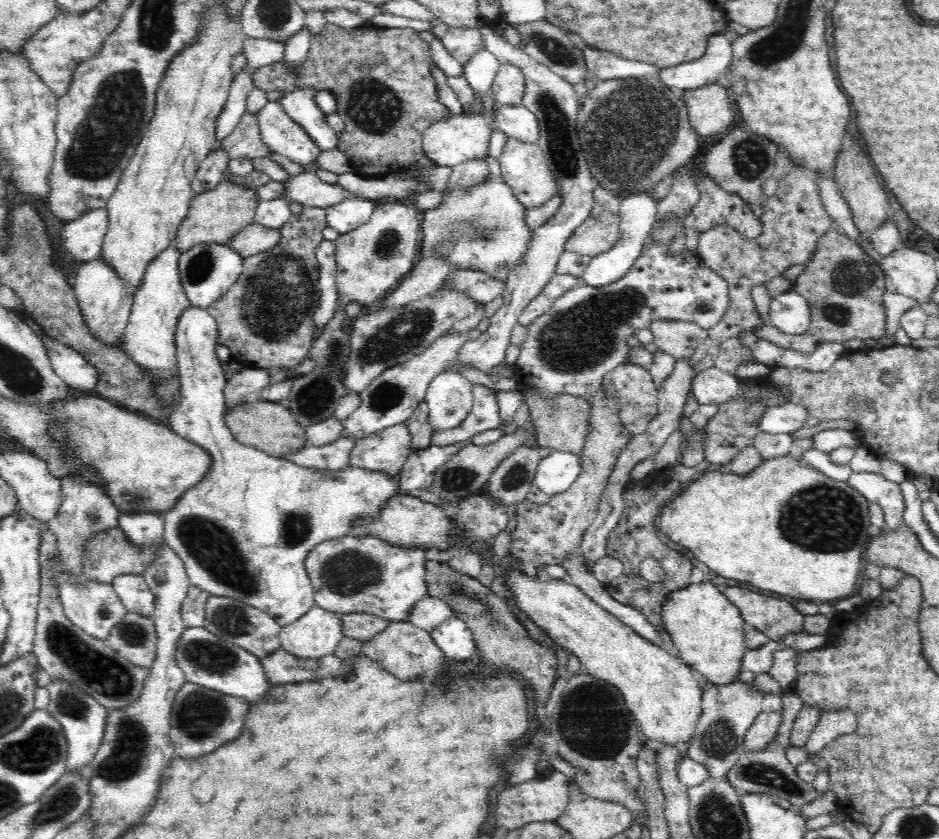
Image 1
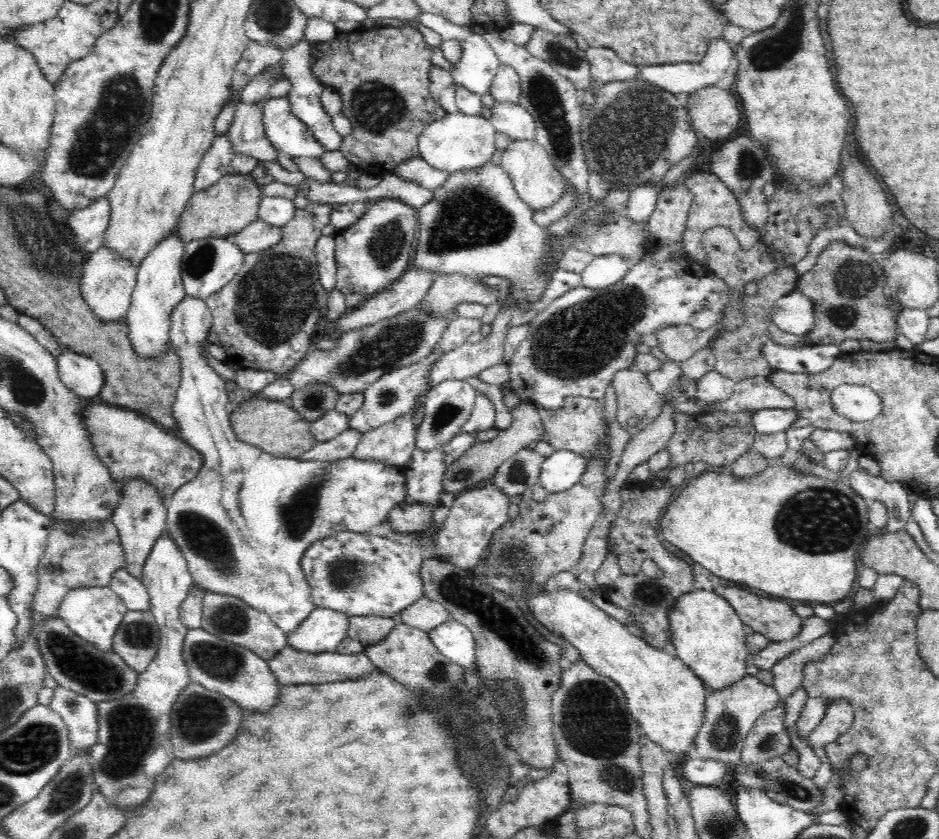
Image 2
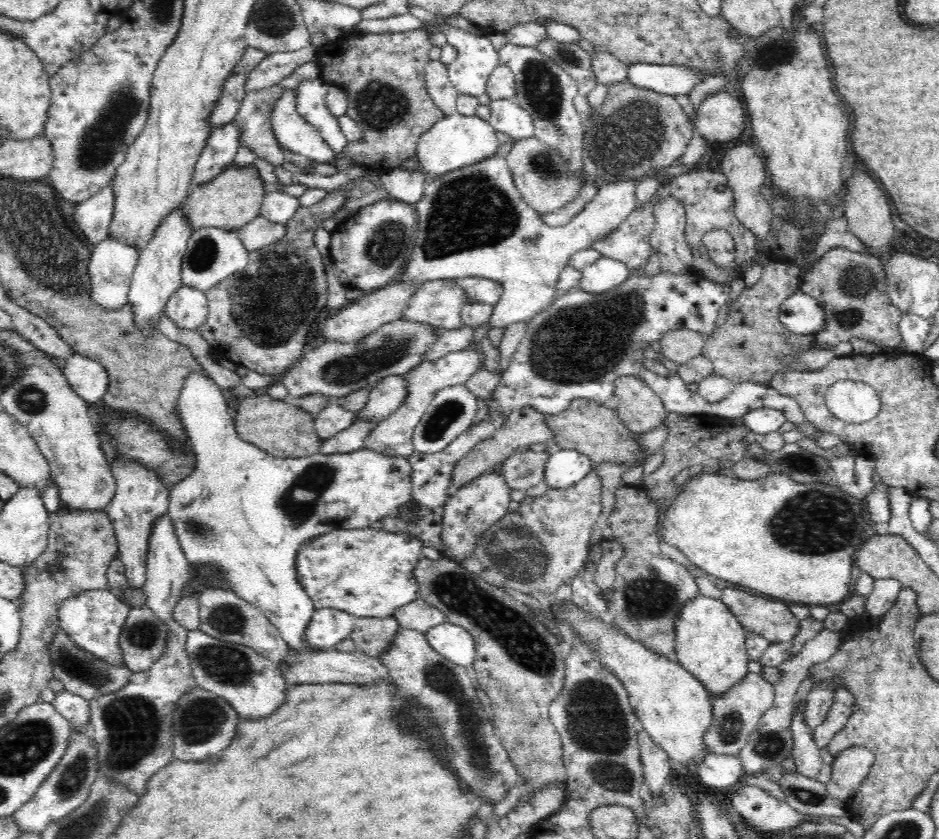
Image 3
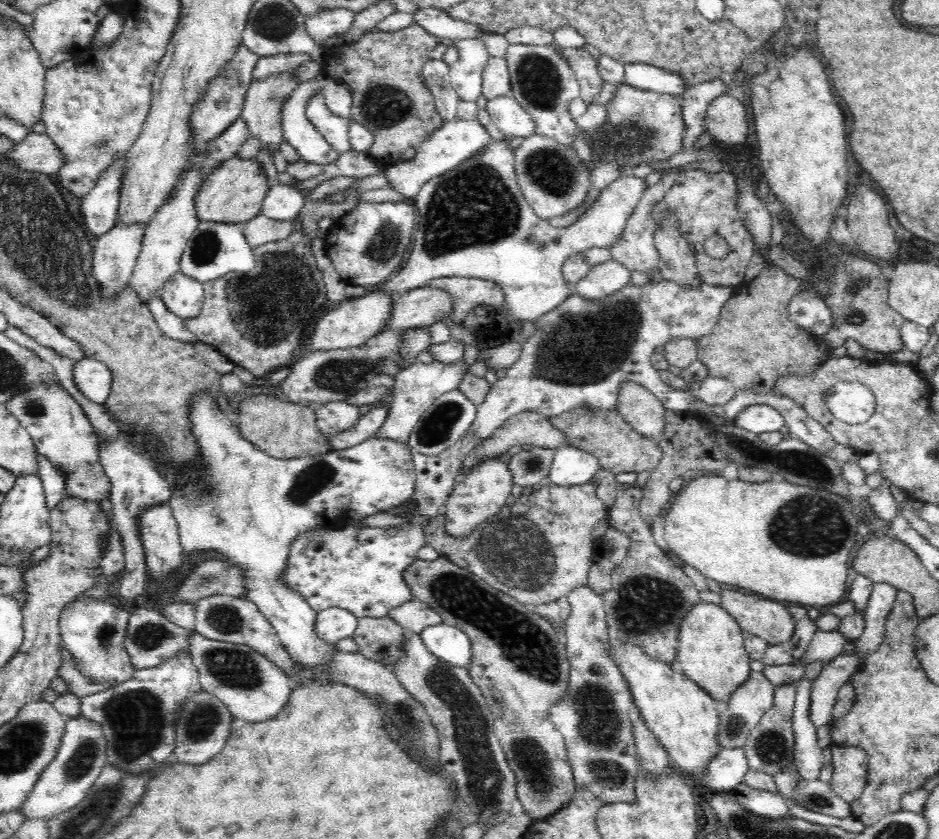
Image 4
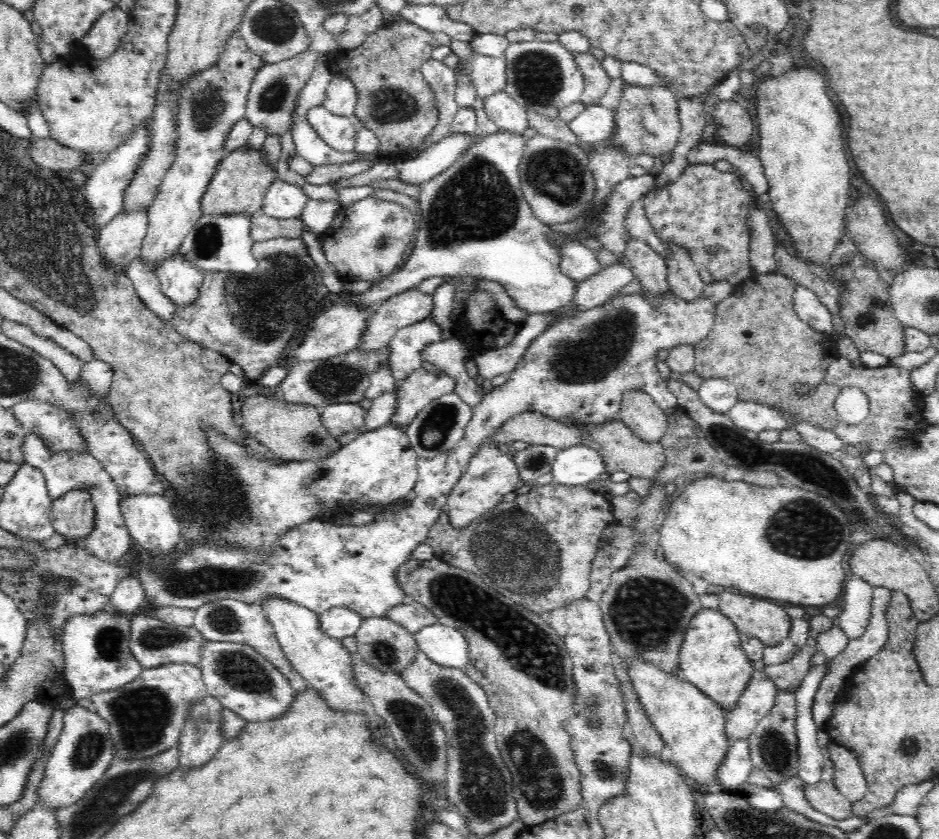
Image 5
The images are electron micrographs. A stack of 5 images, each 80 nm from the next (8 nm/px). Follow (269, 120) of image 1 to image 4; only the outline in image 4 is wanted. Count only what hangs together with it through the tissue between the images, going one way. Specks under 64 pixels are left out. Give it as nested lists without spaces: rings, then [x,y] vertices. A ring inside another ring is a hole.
[[[323,73],[318,78],[310,80],[310,82],[302,82],[302,84],[296,85],[296,88],[288,95],[281,108],[281,129],[284,141],[292,146],[304,161],[320,166],[334,162],[340,154],[334,151],[334,148],[325,140],[325,137],[308,120],[308,117],[305,115],[305,104],[314,91],[324,88],[327,80],[328,77]]]

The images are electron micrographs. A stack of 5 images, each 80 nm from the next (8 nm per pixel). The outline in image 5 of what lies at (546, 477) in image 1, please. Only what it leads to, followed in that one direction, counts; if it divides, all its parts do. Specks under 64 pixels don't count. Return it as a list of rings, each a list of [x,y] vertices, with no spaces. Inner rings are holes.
[[[574,445],[557,452],[552,478],[564,486],[586,485],[605,471],[601,456],[587,446]]]

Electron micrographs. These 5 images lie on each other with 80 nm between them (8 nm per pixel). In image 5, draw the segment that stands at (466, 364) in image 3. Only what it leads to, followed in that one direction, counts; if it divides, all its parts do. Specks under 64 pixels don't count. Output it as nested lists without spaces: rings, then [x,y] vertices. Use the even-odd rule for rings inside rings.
[[[420,367],[408,373],[395,390],[397,405],[391,426],[406,432],[422,410],[436,398],[455,390],[456,379],[444,372],[430,372]]]

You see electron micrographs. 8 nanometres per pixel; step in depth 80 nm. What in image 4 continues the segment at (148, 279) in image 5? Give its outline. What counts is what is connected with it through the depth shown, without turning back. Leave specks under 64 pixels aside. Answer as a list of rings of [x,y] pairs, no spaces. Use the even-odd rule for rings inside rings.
[[[156,298],[156,301],[150,302],[148,306],[156,319],[158,328],[164,336],[183,342],[184,344],[196,344],[200,339],[196,334],[192,333],[181,318],[170,314],[170,311],[164,306],[161,298]]]

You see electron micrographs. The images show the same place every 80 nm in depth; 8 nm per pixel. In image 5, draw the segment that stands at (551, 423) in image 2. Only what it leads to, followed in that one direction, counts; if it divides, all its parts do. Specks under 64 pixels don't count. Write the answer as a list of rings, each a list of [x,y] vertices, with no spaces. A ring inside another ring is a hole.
[[[618,417],[606,420],[604,424],[589,424],[579,422],[576,418],[560,418],[560,425],[575,426],[581,428],[580,445],[595,450],[603,460],[605,471],[610,474],[614,472],[626,472],[632,477],[642,477],[654,480],[658,469],[664,464],[665,450],[661,441],[644,441],[640,439],[628,425],[624,424]]]

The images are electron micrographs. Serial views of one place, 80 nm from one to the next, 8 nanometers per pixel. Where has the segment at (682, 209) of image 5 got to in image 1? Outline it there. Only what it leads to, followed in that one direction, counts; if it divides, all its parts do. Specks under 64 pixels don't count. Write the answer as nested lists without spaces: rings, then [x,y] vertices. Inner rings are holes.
[[[707,175],[698,178],[696,183],[698,183],[701,196],[699,202],[691,208],[690,213],[685,218],[684,230],[686,245],[688,245],[692,251],[696,251],[696,254],[698,237],[712,227],[721,224],[736,227],[736,229],[740,231],[740,234],[748,239],[755,239],[763,231],[760,215],[755,213],[753,208],[740,196],[720,188],[720,186],[714,183]]]

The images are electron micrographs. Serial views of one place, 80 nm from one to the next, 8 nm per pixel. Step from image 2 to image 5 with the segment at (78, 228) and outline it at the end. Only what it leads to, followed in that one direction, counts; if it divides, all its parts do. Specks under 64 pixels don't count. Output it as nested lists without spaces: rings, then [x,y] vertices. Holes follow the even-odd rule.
[[[145,122],[133,133],[129,140],[120,146],[114,153],[108,156],[107,162],[102,164],[89,179],[87,186],[83,188],[84,198],[88,202],[88,208],[92,208],[92,216],[94,217],[93,228],[97,231],[104,228],[106,224],[110,224],[123,211],[124,191],[130,184],[130,180],[134,178],[136,166],[142,160],[142,156],[148,150],[148,137],[145,132]]]

